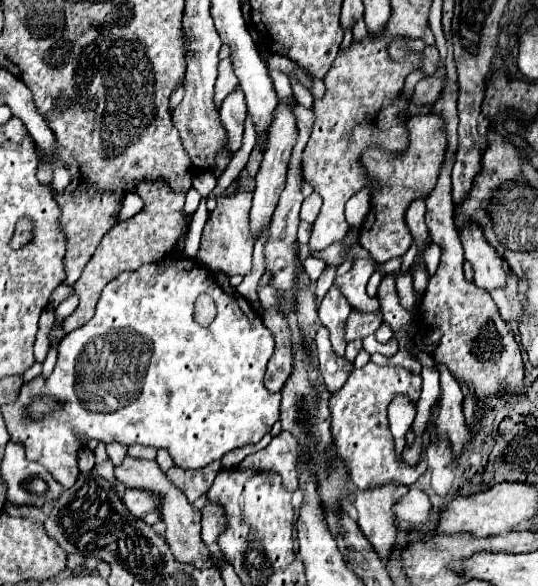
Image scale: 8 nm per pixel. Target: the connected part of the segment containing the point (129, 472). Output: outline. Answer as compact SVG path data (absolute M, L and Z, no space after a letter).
M126 456L124 462L120 466L114 468L114 474L120 482L124 482L128 488L138 488L138 490L146 490L150 494L154 494L158 498L158 510L160 510L160 518L166 524L166 532L164 532L164 540L168 544L168 548L172 550L172 556L176 562L186 562L192 564L196 568L212 568L214 562L210 562L208 550L200 538L200 512L196 510L196 506L192 506L184 492L174 486L166 474L160 470L156 460L136 460Z

